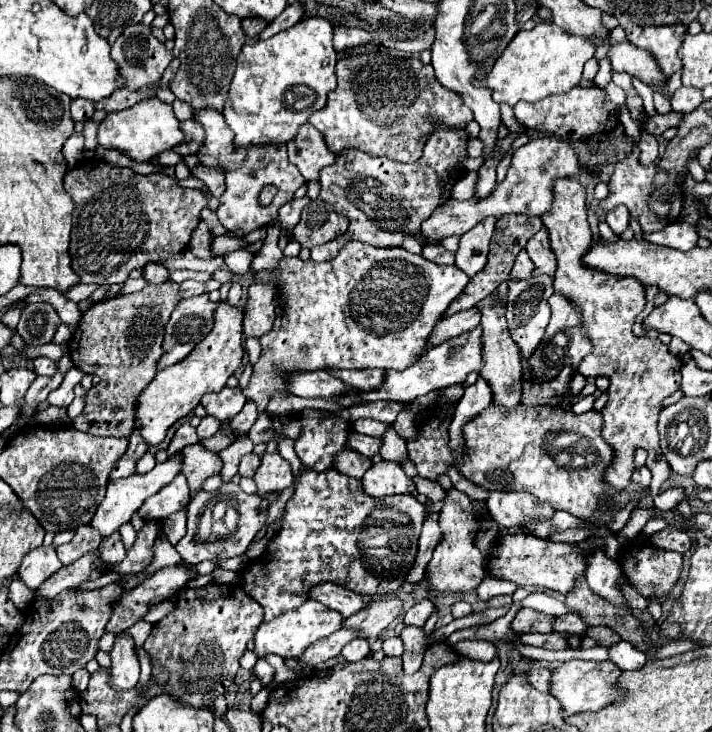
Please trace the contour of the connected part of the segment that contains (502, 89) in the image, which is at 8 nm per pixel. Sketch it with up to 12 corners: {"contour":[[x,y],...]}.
{"contour":[[557,24],[519,30],[475,84],[495,102],[579,86],[589,38]]}

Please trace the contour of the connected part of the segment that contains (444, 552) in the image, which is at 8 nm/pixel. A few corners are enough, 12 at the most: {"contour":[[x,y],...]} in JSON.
{"contour":[[449,488],[443,540],[427,566],[435,590],[471,592],[485,578],[467,494]]}

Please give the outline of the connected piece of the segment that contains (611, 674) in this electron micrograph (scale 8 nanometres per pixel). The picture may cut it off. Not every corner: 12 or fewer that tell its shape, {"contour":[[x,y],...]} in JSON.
{"contour":[[569,660],[551,694],[567,716],[627,698],[611,660]]}

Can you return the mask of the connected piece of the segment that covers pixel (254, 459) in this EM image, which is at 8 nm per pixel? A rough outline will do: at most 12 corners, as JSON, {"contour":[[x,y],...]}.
{"contour":[[247,454],[241,458],[239,474],[253,478],[261,464],[257,454]]}

